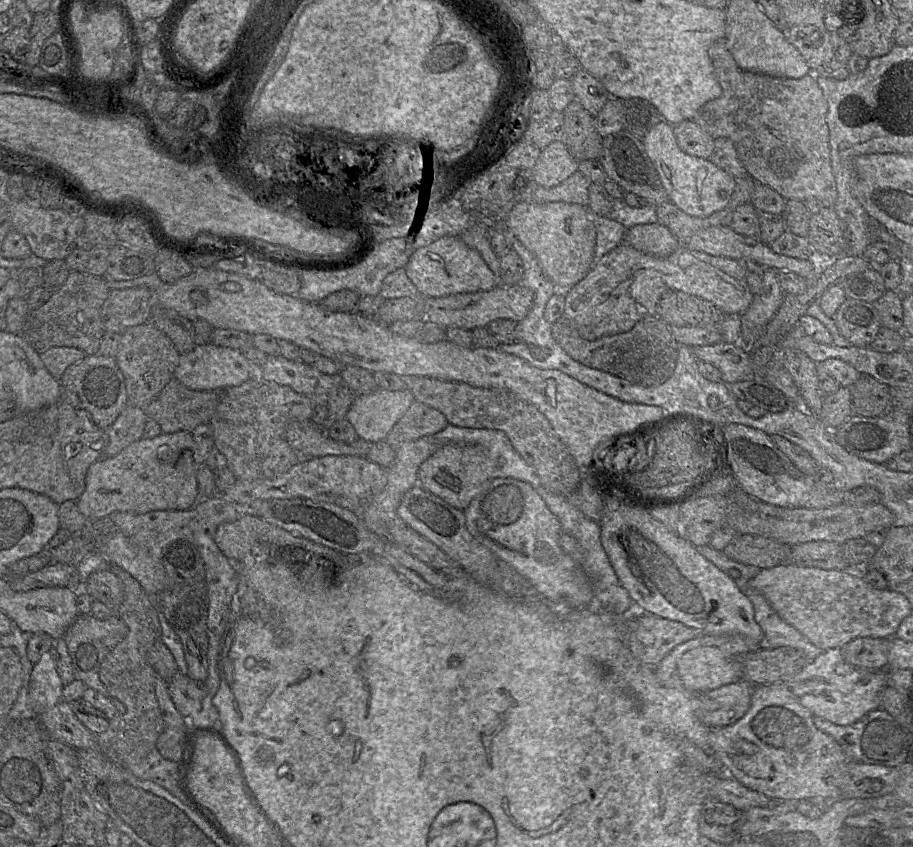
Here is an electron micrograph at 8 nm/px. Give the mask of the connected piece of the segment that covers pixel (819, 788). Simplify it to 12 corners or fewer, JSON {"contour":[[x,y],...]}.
{"contour":[[783,682],[712,727],[714,760],[772,800],[840,799],[850,761]]}

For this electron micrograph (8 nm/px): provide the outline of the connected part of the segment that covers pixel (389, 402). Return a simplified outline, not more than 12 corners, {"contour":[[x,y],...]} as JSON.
{"contour":[[409,389],[356,396],[345,419],[383,441],[414,401]]}

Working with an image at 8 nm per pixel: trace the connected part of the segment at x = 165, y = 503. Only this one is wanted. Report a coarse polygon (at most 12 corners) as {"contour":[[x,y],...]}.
{"contour":[[187,431],[141,438],[90,465],[87,520],[191,509]]}

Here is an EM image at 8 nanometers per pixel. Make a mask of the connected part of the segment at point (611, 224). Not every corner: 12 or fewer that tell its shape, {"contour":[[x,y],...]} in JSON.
{"contour":[[590,212],[596,262],[623,242],[627,228]]}

